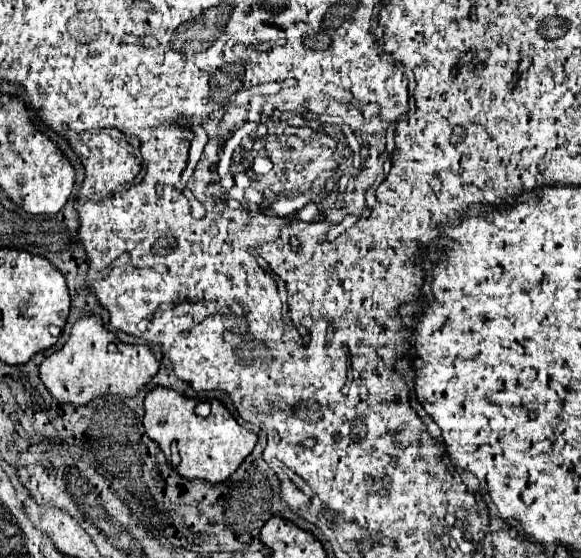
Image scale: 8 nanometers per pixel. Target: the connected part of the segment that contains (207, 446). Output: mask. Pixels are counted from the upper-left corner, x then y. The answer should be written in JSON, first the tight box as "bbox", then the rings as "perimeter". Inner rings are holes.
{"bbox":[144,387,258,483],"perimeter":[[[156,387],[152,389],[144,399],[144,429],[146,435],[158,443],[166,459],[170,457],[170,445],[178,443],[178,453],[182,457],[180,463],[180,477],[184,479],[202,479],[210,483],[222,483],[228,481],[240,463],[252,453],[258,437],[238,425],[238,421],[232,417],[232,413],[220,403],[212,401],[212,413],[208,417],[198,417],[194,413],[196,401],[186,399],[184,395],[176,393],[174,389]]]}

